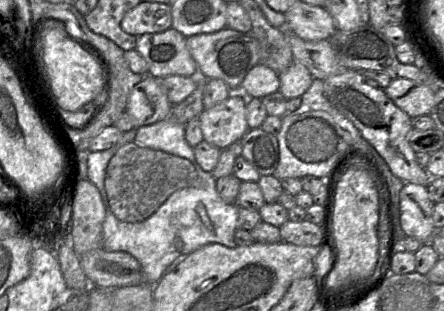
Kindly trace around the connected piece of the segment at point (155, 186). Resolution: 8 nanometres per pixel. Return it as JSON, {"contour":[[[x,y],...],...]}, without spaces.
{"contour":[[[134,142],[127,143],[110,159],[105,172],[104,187],[111,211],[120,221],[142,222],[152,216],[177,189],[183,188],[194,172],[194,166],[186,158],[141,147]]]}

